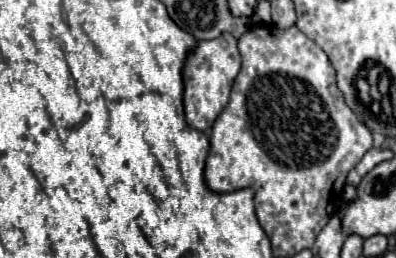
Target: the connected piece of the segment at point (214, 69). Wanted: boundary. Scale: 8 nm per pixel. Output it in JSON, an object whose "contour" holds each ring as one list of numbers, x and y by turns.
{"contour":[[219,35,219,39,197,43,197,47,187,57,183,69,183,81,185,81,183,103,185,103,185,117,191,127,209,133,213,121,229,101,229,93,239,69,241,69,241,55,237,49,237,39,233,35]]}

